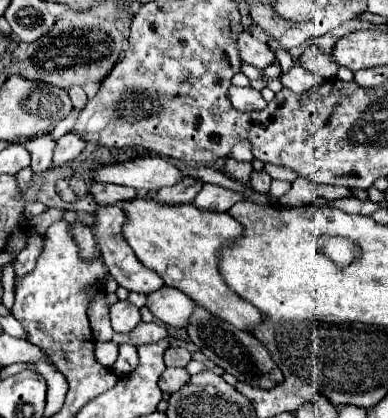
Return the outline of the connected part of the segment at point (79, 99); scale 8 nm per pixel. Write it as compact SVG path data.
M75 85L70 87L67 92L72 100L73 107L80 110L83 109L88 101L83 88Z

